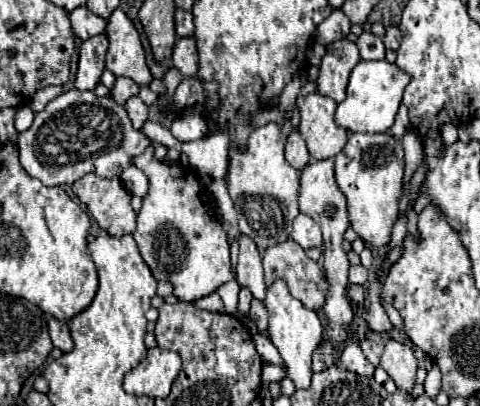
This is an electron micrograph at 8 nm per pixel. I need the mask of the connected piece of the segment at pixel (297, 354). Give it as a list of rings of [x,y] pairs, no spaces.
[[[280,279],[268,289],[266,309],[268,309],[268,315],[270,315],[270,319],[268,319],[270,341],[274,343],[274,347],[278,349],[278,353],[280,353],[280,357],[284,361],[286,377],[298,389],[308,389],[312,373],[314,373],[312,371],[312,355],[320,347],[322,335],[324,335],[324,327],[322,327],[318,315],[314,311],[308,311],[306,307],[302,307],[302,303],[298,303],[298,299],[294,299],[288,293],[286,283],[282,283]]]

